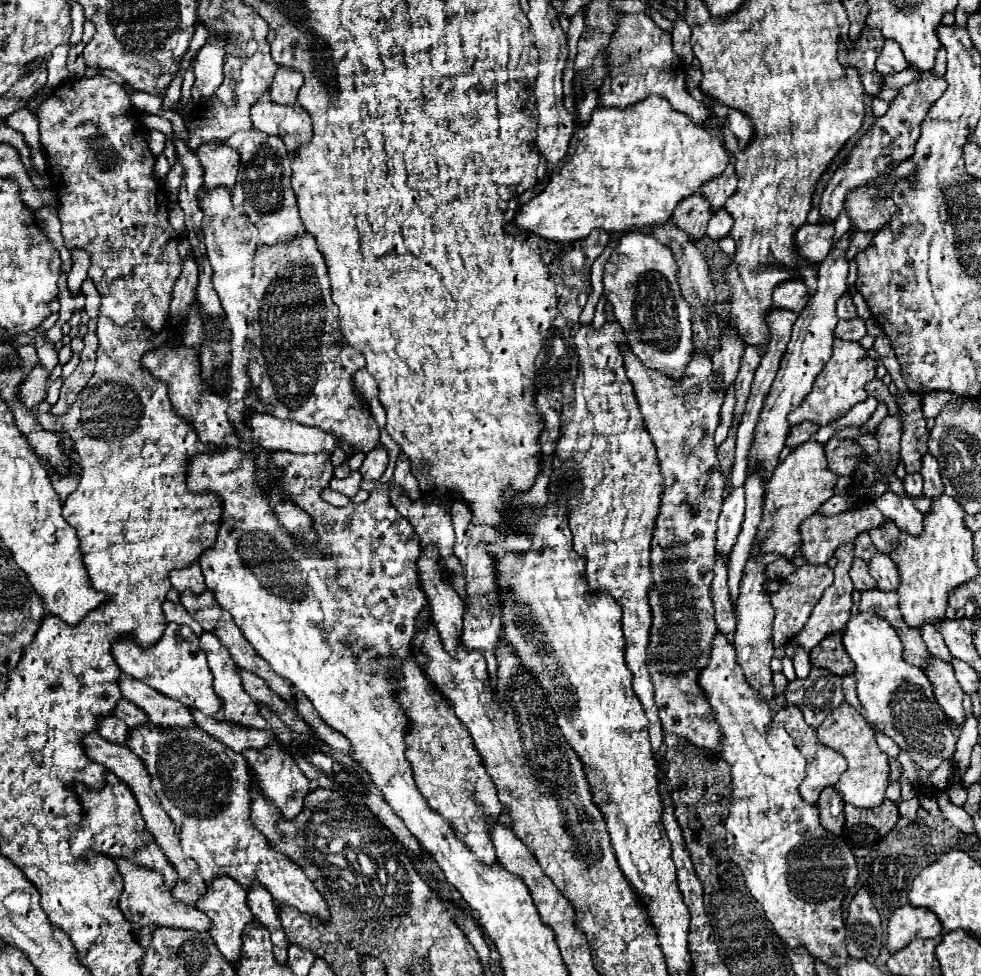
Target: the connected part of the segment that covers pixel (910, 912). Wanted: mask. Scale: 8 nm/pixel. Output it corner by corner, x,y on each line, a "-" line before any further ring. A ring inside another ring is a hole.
906,904
898,908
888,922
886,946
888,952
894,954
916,938
936,938
940,934
942,934
942,924
932,912

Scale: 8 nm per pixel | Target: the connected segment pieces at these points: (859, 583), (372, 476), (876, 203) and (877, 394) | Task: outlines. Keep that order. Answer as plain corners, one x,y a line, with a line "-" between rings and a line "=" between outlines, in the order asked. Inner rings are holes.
862,558
852,560
852,568
850,568
850,578
854,582
856,590
866,590
866,588
874,588
874,578
868,574
868,564
=
376,444
364,458
360,466
360,474
364,480
378,480
388,466
388,450
384,444
=
876,186
852,188
844,200
844,210
854,228
864,232
878,232
898,212
890,196
882,196
=
878,378
870,380
870,382
866,384
866,392
868,392
870,396
874,396
878,402
884,402
884,404
888,406
888,412
894,412
894,408
898,408
898,402
892,398
890,390
886,388
886,384
884,384
882,380
878,380

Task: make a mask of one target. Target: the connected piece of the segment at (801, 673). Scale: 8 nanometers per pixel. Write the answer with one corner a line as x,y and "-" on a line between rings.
798,650
794,654
794,670
796,670
796,676
798,678
804,678
808,672
810,672
810,658
808,658
808,652
804,650

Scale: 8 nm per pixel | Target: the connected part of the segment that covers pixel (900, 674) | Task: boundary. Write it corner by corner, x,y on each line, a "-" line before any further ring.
866,612
866,618
850,618
842,630
848,656
856,664
858,700
866,710
866,720
880,732
888,734
900,748
910,752
912,760
926,770
938,768
942,760
952,758
956,738
950,734
946,714
934,700
926,674
910,666
902,656
902,642
896,630
878,614

